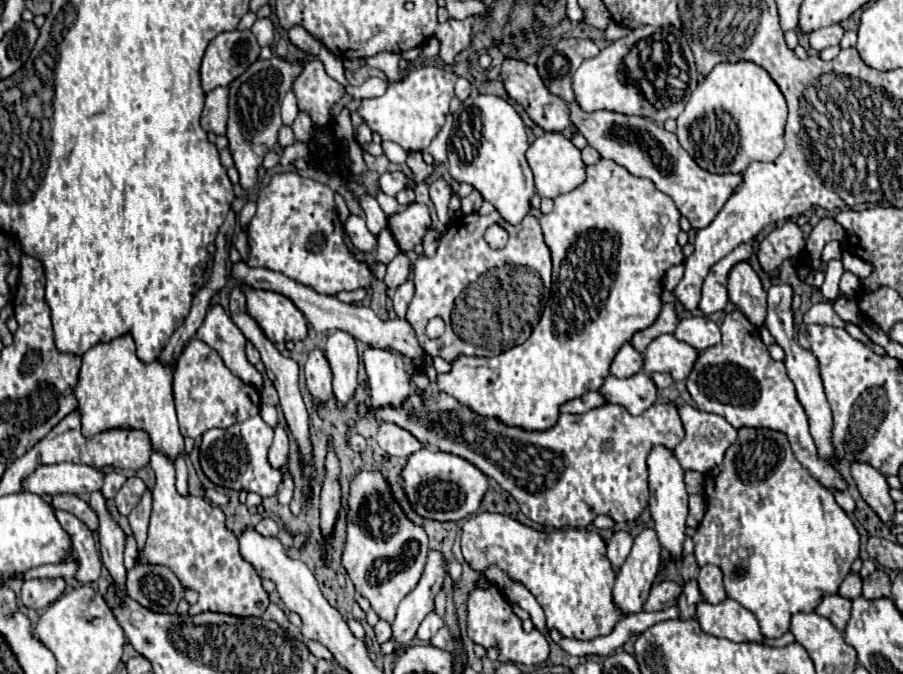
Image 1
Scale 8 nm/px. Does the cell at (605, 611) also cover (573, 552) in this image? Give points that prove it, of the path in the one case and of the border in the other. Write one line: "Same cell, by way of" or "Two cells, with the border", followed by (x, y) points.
Same cell, by way of (593, 575)

